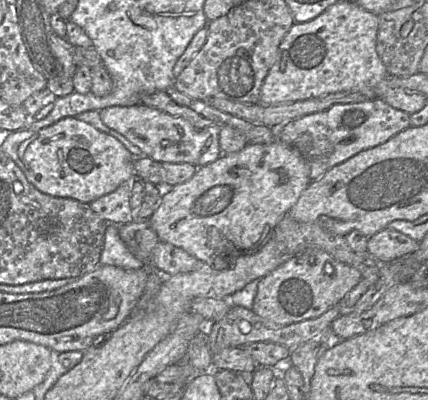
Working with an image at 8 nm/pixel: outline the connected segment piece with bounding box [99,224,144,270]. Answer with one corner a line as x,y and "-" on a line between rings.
107,224
99,265
115,266
124,270
144,268
143,263
134,257
121,240
118,226
121,225

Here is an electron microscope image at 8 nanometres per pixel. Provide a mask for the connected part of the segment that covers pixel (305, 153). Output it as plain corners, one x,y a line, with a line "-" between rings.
375,98
357,103
335,104
325,111
288,121
280,127
278,137
302,156
309,168
311,181
315,181
332,167
363,150
385,143
408,127
410,114

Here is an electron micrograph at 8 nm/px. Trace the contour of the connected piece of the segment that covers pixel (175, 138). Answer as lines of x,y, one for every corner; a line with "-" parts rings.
143,103
129,107
111,106
99,113
107,127
123,135
139,147
145,156
157,162
188,163
199,168
216,161
222,155
219,145
220,127
197,129
184,118
172,116

